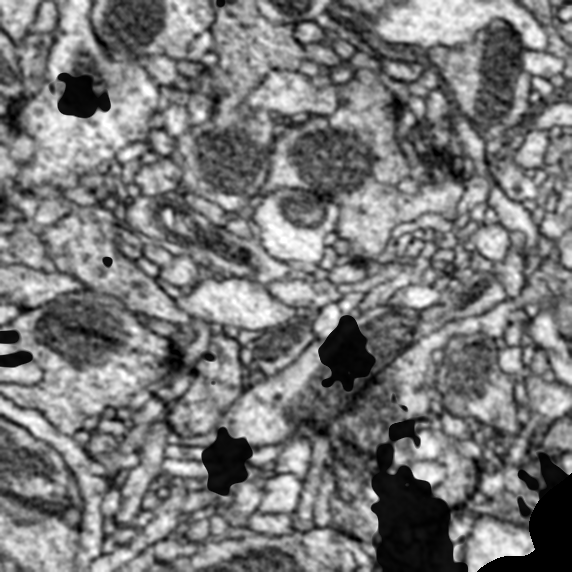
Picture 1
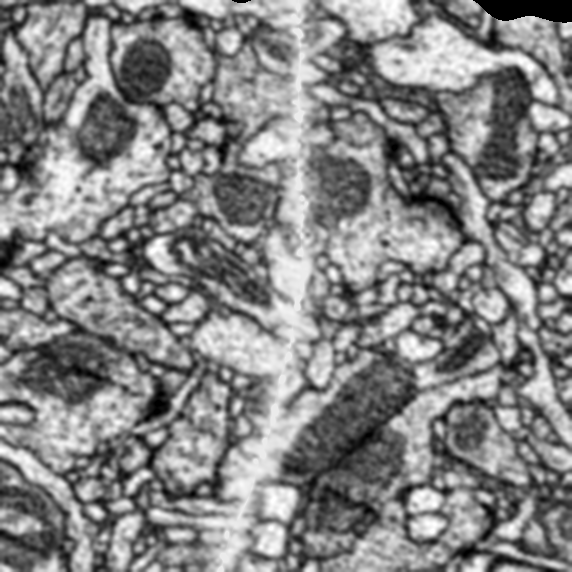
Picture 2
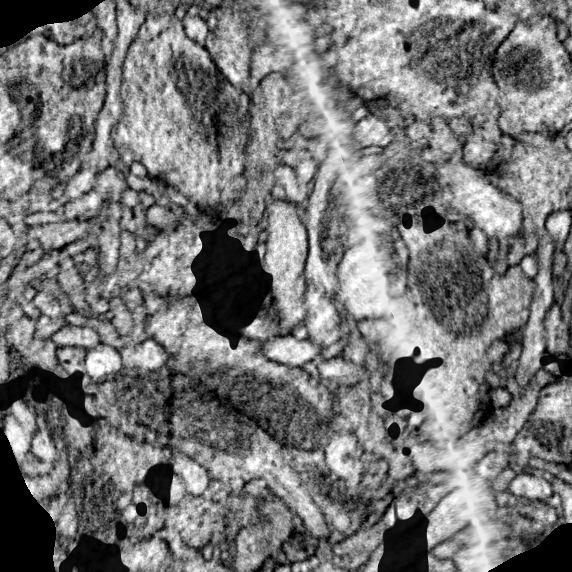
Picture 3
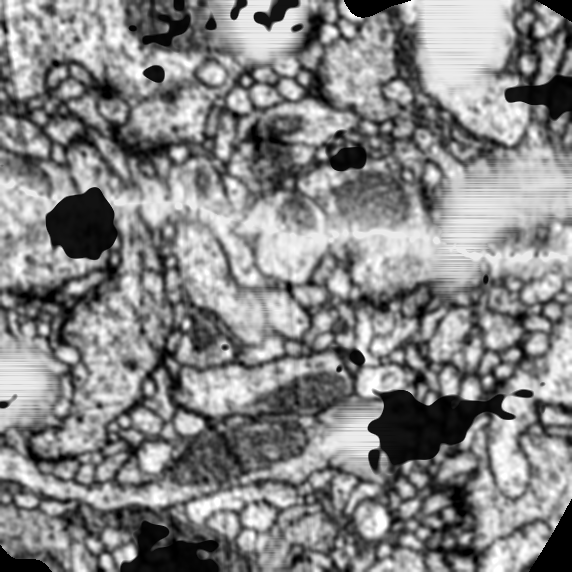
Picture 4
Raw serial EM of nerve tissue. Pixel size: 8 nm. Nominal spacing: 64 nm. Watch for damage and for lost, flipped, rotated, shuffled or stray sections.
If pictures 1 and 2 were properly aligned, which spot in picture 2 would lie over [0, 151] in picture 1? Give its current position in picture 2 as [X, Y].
[6, 200]

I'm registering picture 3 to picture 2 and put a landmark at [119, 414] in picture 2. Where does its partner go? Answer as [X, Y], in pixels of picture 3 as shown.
[196, 184]

